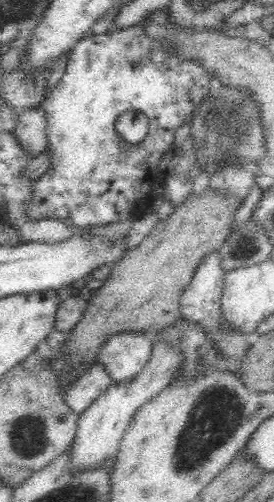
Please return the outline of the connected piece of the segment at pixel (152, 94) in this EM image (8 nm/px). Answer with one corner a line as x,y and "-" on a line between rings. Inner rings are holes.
134,24
133,26
128,27
127,29
124,29
124,31
120,31
120,33
104,33
103,35
95,35
92,33
92,35
89,38
78,40
72,45
72,48
68,51
68,59
66,64
66,69
62,77
59,79
58,83
50,89
50,93
48,93
48,97
44,98
41,101
41,107
42,108
42,114
44,114
44,118
46,118
46,125
44,125
44,128
46,128
46,131
44,131
44,134
46,134
46,149
44,151
44,155
46,155
46,160
48,160
48,165
46,165
46,169
44,169
44,173
40,174
40,177
36,177
36,179
32,182
30,182
30,185
28,185
28,197
24,197
22,201
20,201
20,212
22,212
22,217
24,217
25,220
32,220
32,221
42,221
42,220
60,220
64,221
68,226
72,226
72,228
76,228
76,230
80,231
92,231
96,229
100,229
102,227
105,227
108,224
116,224
116,222
120,223
121,225
127,225
127,230
129,231
132,228
132,222
139,217
142,213
148,213
150,212
150,206
152,205
152,201
154,199
154,195
152,194
152,191
154,189
158,189
158,187
164,187
166,186
166,172
162,169
160,169
160,161
162,161
162,157
170,151
170,149
174,149
174,137
176,137
176,131
178,131
178,127
183,125
185,122
188,121
188,119
191,117
192,114
195,113
197,110
197,107
206,99
210,89
210,80
208,79
208,75
205,75
204,71
201,71
200,68
196,67
196,64
188,63
188,61
180,61
175,55
172,54
166,54
164,52
164,48
160,48
160,44
156,43
154,40
149,40
144,33
141,32
141,27
-
129,111
135,111
141,114
146,115
146,118
148,118
148,129
146,129
146,135
144,135
144,139
142,141
138,141
138,143
130,143
129,141
126,141
118,132
115,126
116,121
118,121
118,118
126,112

